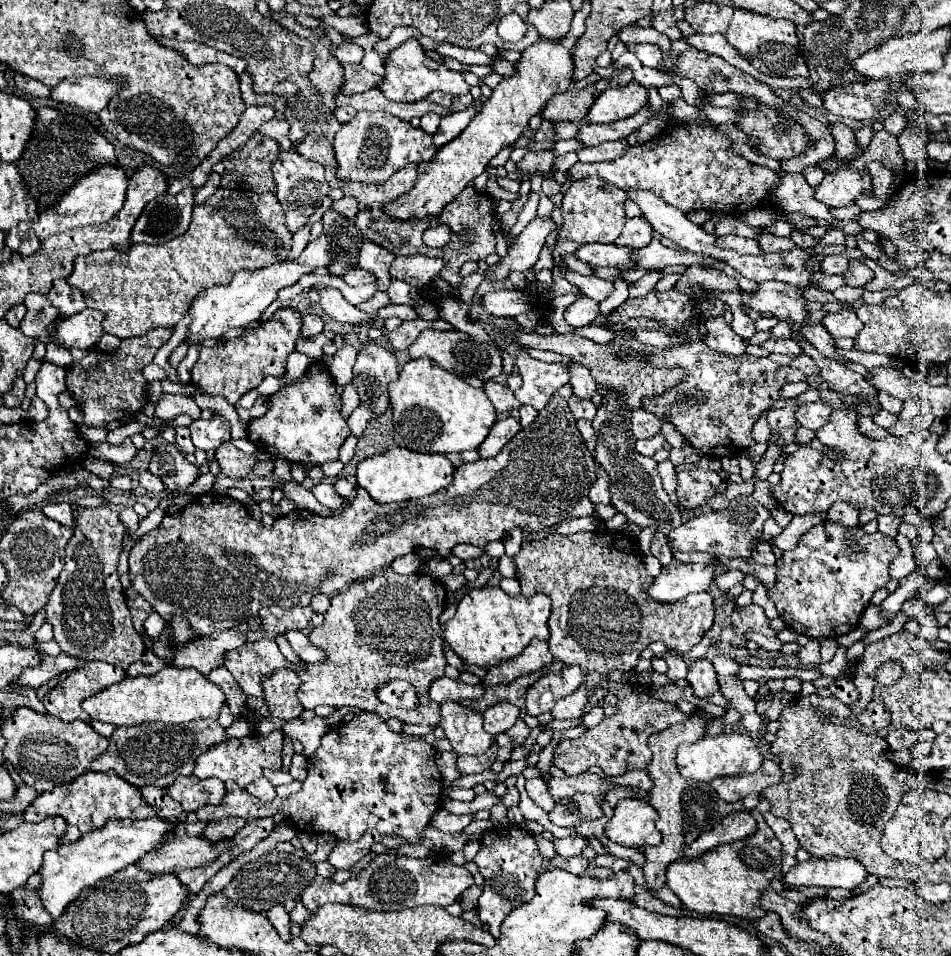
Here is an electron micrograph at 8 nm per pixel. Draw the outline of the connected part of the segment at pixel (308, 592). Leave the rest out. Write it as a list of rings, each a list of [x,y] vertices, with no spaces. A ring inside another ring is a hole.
[[[565,384],[551,400],[549,404],[537,414],[537,418],[533,420],[533,424],[529,428],[523,428],[519,434],[515,434],[507,444],[505,448],[501,448],[501,452],[489,460],[481,458],[477,462],[465,462],[461,464],[457,470],[455,470],[455,480],[449,484],[449,488],[443,488],[441,492],[435,492],[433,496],[425,496],[425,500],[403,500],[403,502],[393,502],[393,504],[377,504],[369,492],[365,492],[365,488],[357,488],[357,496],[355,500],[351,502],[351,506],[343,512],[339,512],[337,516],[333,518],[323,518],[323,516],[317,516],[309,510],[295,510],[287,516],[281,516],[275,520],[275,524],[271,528],[265,528],[261,522],[255,522],[247,508],[233,500],[231,496],[227,494],[219,494],[219,492],[207,492],[203,496],[197,496],[191,500],[189,506],[185,506],[183,510],[179,510],[177,514],[173,516],[165,516],[163,522],[159,524],[159,528],[147,532],[145,536],[141,536],[131,552],[129,552],[129,576],[131,576],[131,584],[133,588],[155,608],[157,614],[161,614],[161,618],[165,622],[173,620],[173,616],[185,616],[185,620],[189,620],[189,626],[205,636],[205,634],[211,634],[215,630],[229,630],[233,628],[235,624],[241,624],[241,622],[247,622],[251,618],[257,616],[257,610],[261,606],[273,606],[273,604],[279,604],[281,608],[293,608],[293,606],[307,606],[311,602],[313,596],[317,594],[327,594],[331,596],[333,592],[339,592],[341,588],[345,588],[347,584],[359,580],[359,578],[365,578],[365,576],[371,576],[375,570],[381,570],[383,566],[389,566],[397,556],[403,556],[403,554],[409,554],[413,552],[413,546],[415,544],[421,544],[425,548],[431,548],[431,550],[437,550],[441,556],[449,556],[451,554],[451,548],[455,544],[473,544],[473,546],[479,546],[479,548],[485,548],[487,542],[491,540],[501,540],[507,536],[507,532],[513,528],[513,526],[523,526],[527,534],[531,534],[529,530],[533,532],[539,532],[539,530],[547,530],[563,520],[571,520],[571,518],[581,518],[581,516],[589,516],[593,514],[593,504],[589,502],[589,488],[593,484],[593,480],[597,480],[597,462],[593,458],[593,454],[587,450],[585,442],[581,440],[581,434],[577,432],[575,428],[575,420],[571,420],[571,412],[567,408],[567,400],[573,396],[573,386],[571,384]]]

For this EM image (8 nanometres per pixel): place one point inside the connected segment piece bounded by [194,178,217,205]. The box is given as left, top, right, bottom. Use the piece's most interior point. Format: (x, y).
(208, 189)

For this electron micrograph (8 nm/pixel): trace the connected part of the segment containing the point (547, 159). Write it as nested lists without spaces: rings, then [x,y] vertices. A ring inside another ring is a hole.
[[[551,148],[549,150],[541,150],[541,152],[529,152],[521,162],[517,162],[517,172],[511,172],[509,176],[513,180],[517,180],[519,172],[533,174],[535,170],[547,174],[547,172],[551,172],[549,168],[553,168],[553,162],[555,162],[555,154],[553,154]]]

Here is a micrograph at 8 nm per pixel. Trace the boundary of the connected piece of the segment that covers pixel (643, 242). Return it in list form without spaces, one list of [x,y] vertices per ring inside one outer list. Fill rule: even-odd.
[[[627,218],[621,236],[615,240],[615,244],[629,246],[629,248],[645,248],[651,240],[653,240],[653,228],[647,220]]]

